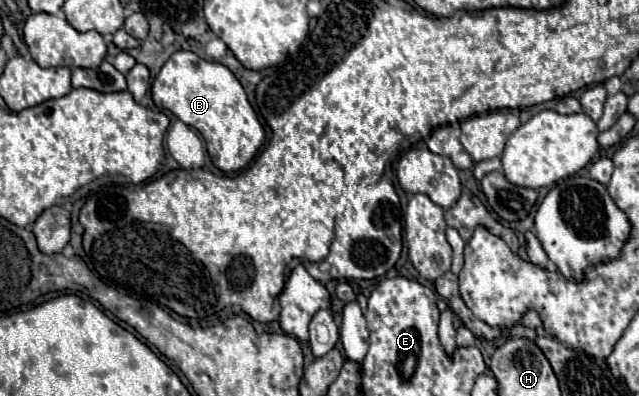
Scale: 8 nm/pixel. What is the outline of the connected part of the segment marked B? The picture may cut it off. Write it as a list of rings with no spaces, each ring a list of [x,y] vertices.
[[[177,51],[157,73],[151,93],[159,109],[171,111],[177,119],[203,135],[213,165],[225,173],[247,167],[265,141],[265,131],[257,121],[241,83],[221,63],[205,61],[191,51]]]

